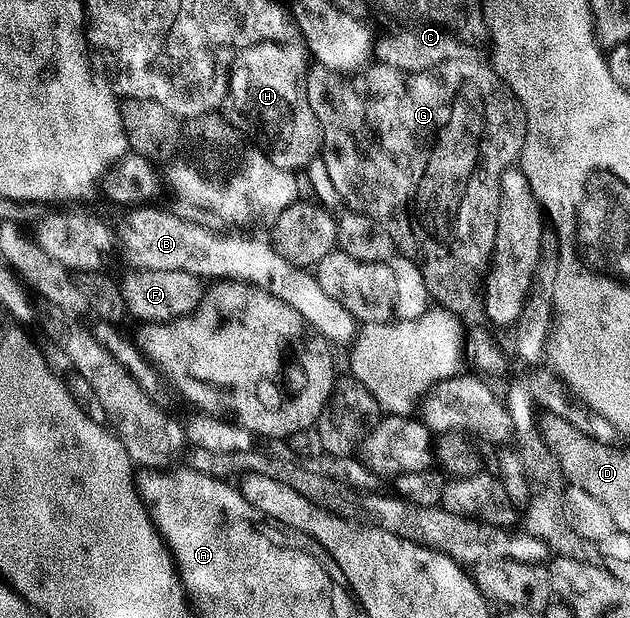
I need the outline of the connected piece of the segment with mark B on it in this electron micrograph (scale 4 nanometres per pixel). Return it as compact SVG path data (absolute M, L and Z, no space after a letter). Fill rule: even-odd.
M134 207L122 222L116 225L116 245L122 248L122 257L127 266L148 271L190 272L201 279L231 279L247 281L288 303L306 320L313 332L326 338L331 346L349 346L359 332L359 322L324 287L309 268L288 263L269 240L257 241L254 235L220 237L198 225L192 225L182 217L166 209Z

